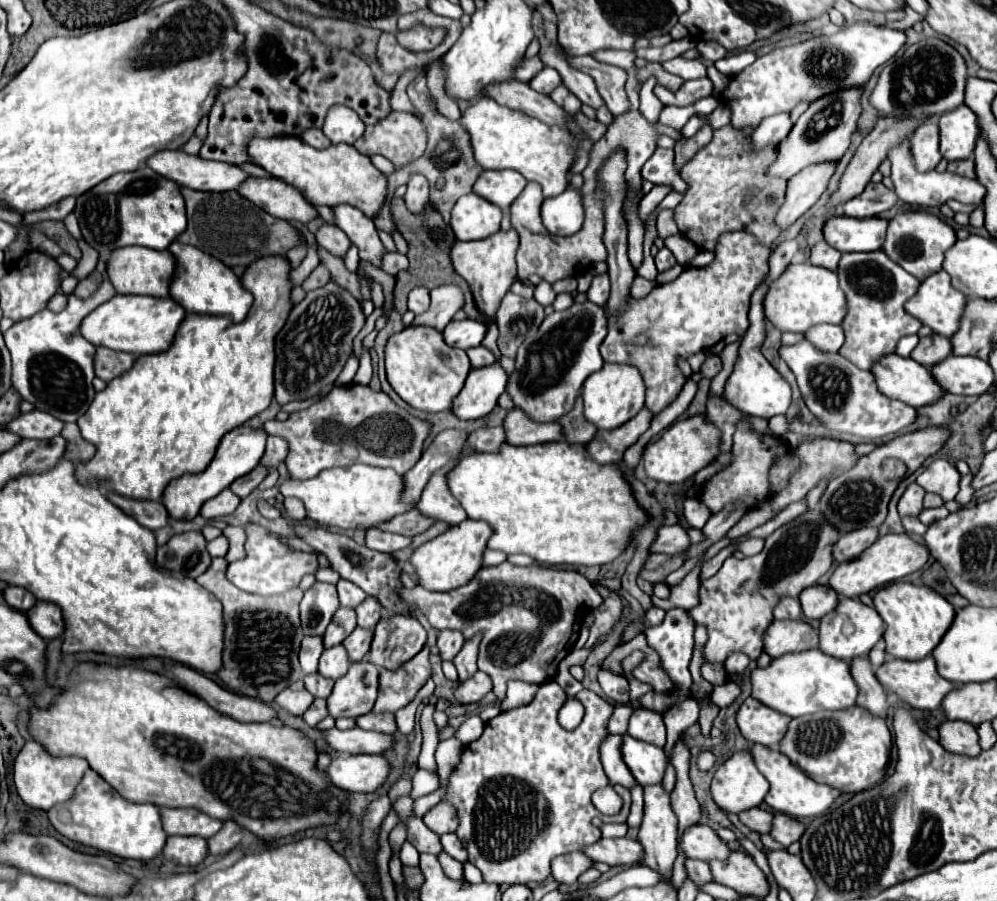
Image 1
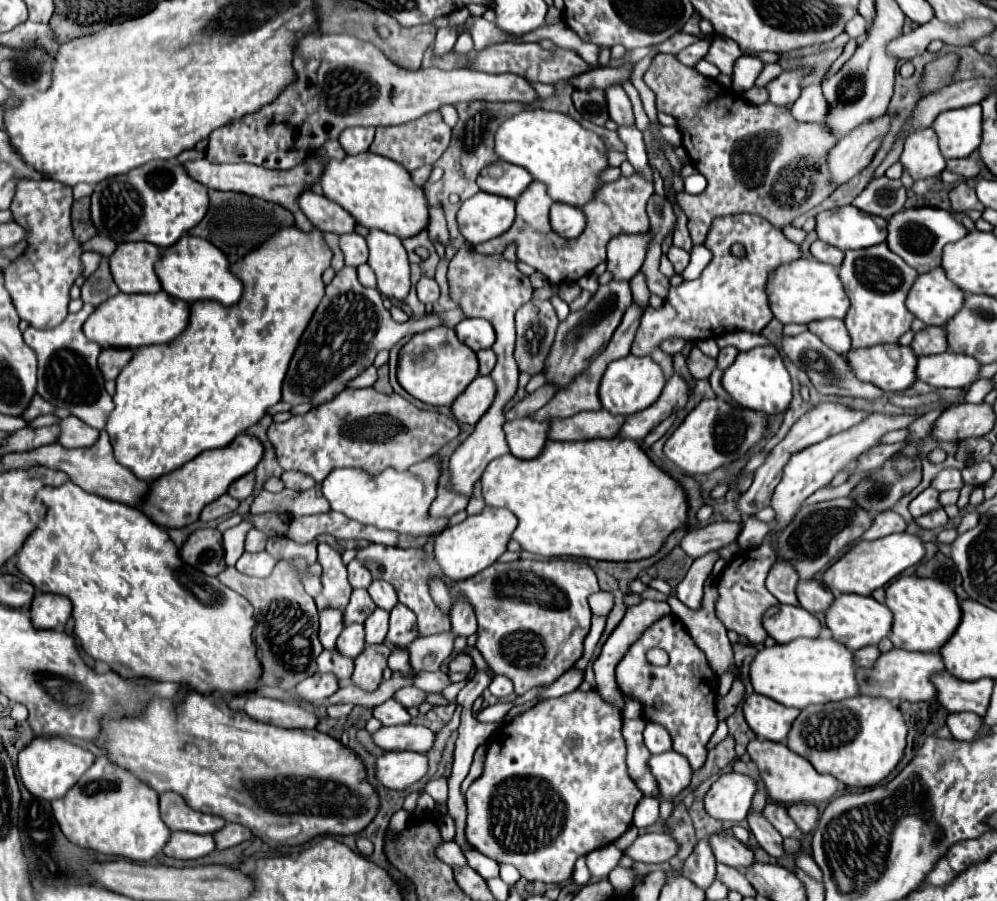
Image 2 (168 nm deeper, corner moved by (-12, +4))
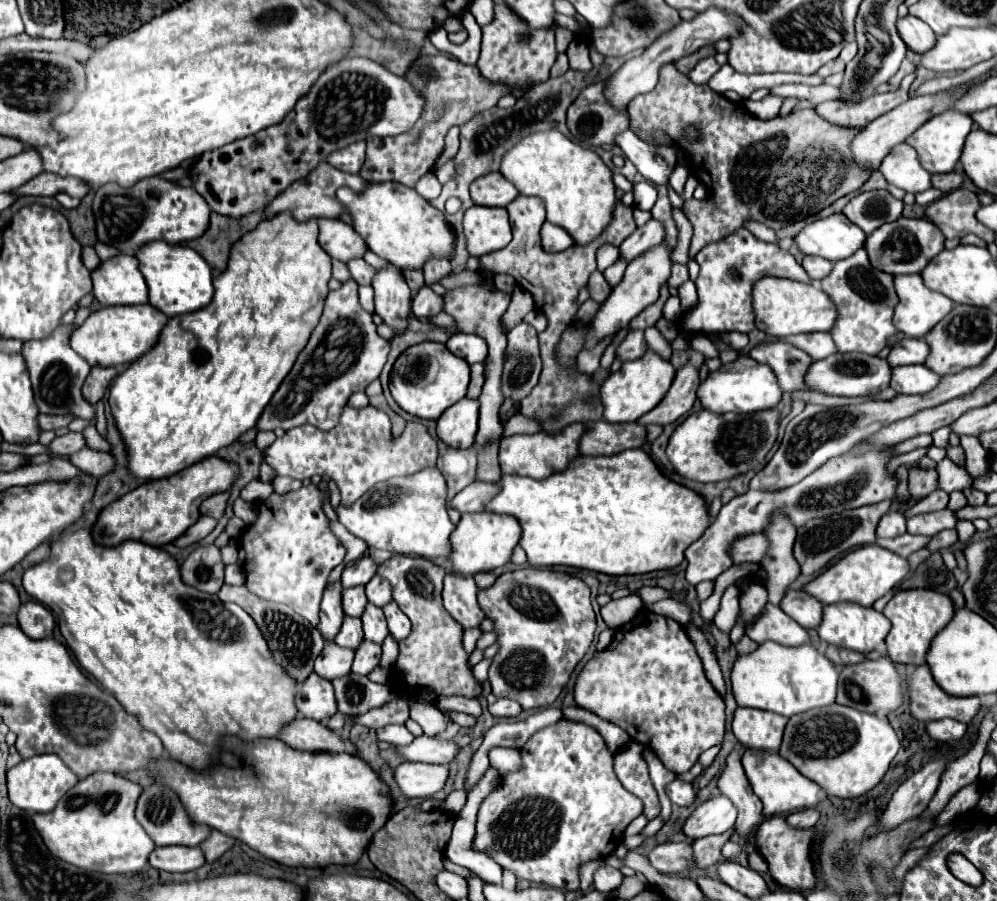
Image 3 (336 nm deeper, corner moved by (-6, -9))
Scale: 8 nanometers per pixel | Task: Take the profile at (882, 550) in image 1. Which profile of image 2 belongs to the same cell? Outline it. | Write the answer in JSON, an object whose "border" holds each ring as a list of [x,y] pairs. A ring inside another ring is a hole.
{"border":[[[908,532],[888,534],[874,542],[860,540],[824,572],[822,580],[834,594],[852,592],[852,594],[860,594],[860,596],[870,596],[876,588],[886,586],[892,578],[896,578],[906,568],[918,564],[922,558],[924,558],[924,546],[922,546],[920,538],[912,536]]]}

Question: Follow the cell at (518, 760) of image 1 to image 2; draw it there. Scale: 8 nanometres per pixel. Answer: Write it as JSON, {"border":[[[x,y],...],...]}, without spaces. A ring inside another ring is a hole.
{"border":[[[594,690],[590,692],[570,692],[564,694],[560,698],[548,698],[544,702],[540,702],[536,708],[532,708],[530,712],[518,716],[516,720],[504,724],[502,728],[498,728],[490,740],[488,740],[488,754],[486,754],[486,764],[484,764],[484,772],[478,780],[472,782],[472,786],[466,792],[466,804],[468,804],[468,824],[466,824],[466,838],[468,842],[480,852],[486,854],[488,858],[494,858],[496,862],[508,862],[514,864],[520,872],[522,878],[530,880],[530,882],[564,882],[572,878],[574,872],[574,864],[580,856],[608,846],[614,840],[618,840],[630,826],[632,826],[632,814],[636,804],[642,800],[642,792],[638,790],[636,782],[628,776],[626,770],[626,746],[624,746],[624,738],[622,738],[622,714],[618,708],[606,704]]]}

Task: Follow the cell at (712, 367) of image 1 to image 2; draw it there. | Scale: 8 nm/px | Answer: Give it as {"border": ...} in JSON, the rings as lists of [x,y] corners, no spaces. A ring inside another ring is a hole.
{"border":[[[692,346],[690,354],[686,358],[686,364],[688,364],[688,370],[694,376],[694,380],[708,378],[710,372],[716,368],[716,360],[706,356],[706,354],[702,354],[702,350],[698,346]]]}

